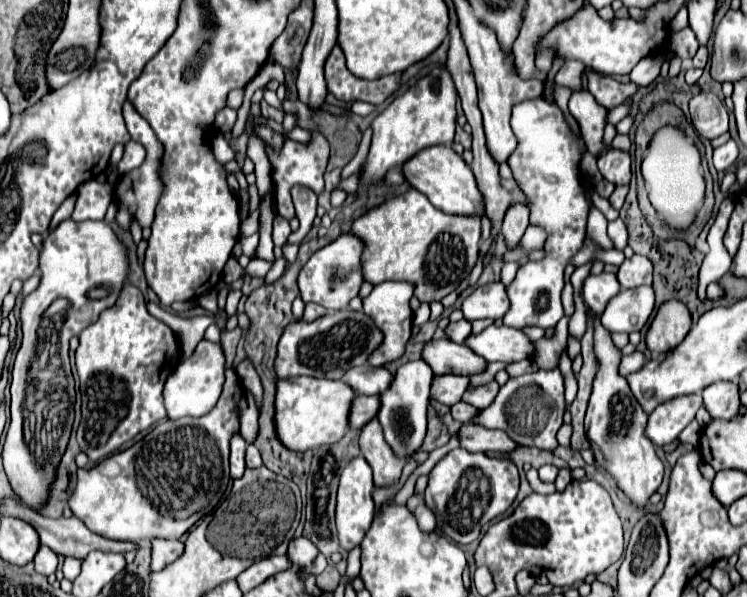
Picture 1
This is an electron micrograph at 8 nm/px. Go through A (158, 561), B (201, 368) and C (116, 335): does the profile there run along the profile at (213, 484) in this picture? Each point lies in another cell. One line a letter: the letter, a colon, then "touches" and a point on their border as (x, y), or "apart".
A: touches (164, 538)
B: touches (208, 411)
C: touches (104, 459)

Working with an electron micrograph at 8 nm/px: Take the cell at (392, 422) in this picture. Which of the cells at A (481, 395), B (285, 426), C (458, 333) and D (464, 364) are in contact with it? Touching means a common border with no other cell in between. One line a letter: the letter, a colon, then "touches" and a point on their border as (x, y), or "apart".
A: apart
B: apart
C: apart
D: touches (429, 366)

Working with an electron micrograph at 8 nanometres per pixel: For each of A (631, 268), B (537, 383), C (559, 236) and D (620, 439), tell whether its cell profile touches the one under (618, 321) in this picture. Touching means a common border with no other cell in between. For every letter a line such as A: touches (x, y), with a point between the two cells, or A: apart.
A: touches (637, 286)
B: apart
C: apart
D: touches (603, 325)

